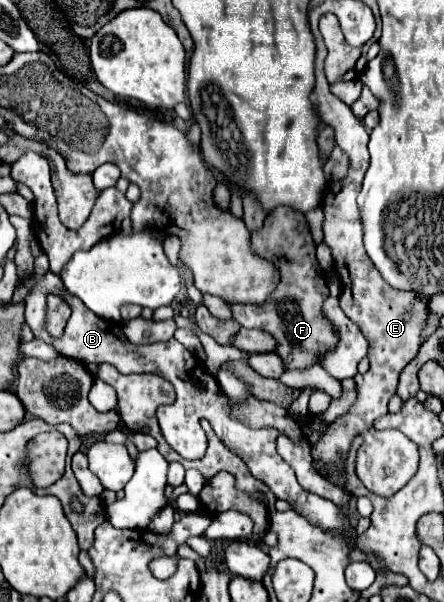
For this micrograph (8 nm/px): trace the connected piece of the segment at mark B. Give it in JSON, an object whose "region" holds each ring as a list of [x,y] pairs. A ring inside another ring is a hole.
{"region":[[[47,273],[43,281],[39,281],[33,291],[25,297],[25,321],[31,327],[33,335],[37,339],[43,339],[45,343],[53,345],[61,355],[77,359],[77,361],[85,361],[85,363],[109,363],[115,365],[121,373],[159,373],[161,377],[165,377],[171,385],[175,385],[176,400],[172,405],[159,407],[157,409],[157,419],[161,425],[161,431],[167,439],[167,443],[185,459],[201,459],[203,453],[206,452],[208,441],[206,434],[203,433],[199,419],[207,419],[213,427],[213,431],[217,433],[217,437],[233,451],[237,453],[245,465],[249,467],[251,475],[257,477],[259,481],[263,481],[277,499],[285,499],[291,503],[291,507],[303,515],[309,523],[325,529],[325,531],[333,531],[333,533],[341,533],[343,537],[355,537],[355,531],[349,527],[349,523],[343,519],[341,509],[323,499],[317,497],[313,493],[307,493],[301,489],[301,485],[297,483],[297,477],[293,473],[293,469],[289,469],[289,465],[279,457],[277,449],[275,449],[275,441],[279,431],[277,429],[251,429],[243,423],[239,423],[237,419],[233,419],[229,415],[229,405],[227,399],[223,397],[217,381],[207,375],[203,361],[195,359],[193,353],[189,353],[177,339],[169,339],[165,343],[155,343],[155,345],[133,345],[125,339],[121,325],[113,323],[113,321],[105,321],[101,317],[97,317],[95,313],[89,313],[89,309],[85,309],[85,305],[81,305],[81,299],[73,297],[71,293],[65,295],[65,301],[71,305],[73,313],[65,325],[65,331],[59,339],[51,337],[45,329],[45,319],[47,319],[47,301],[45,297],[49,293],[53,295],[61,295],[65,291],[65,287],[61,285],[61,279],[55,273]]]}

